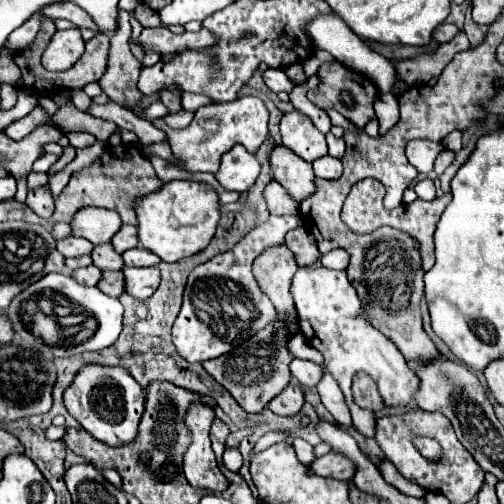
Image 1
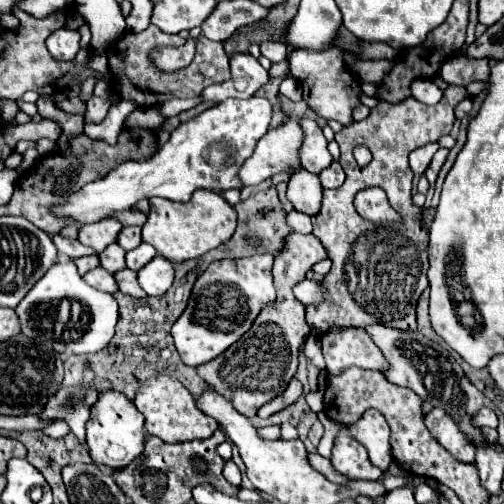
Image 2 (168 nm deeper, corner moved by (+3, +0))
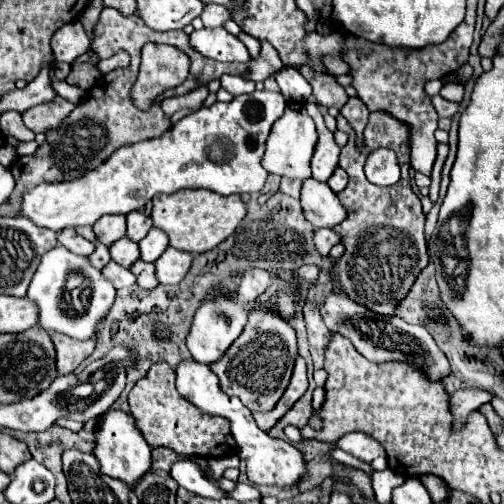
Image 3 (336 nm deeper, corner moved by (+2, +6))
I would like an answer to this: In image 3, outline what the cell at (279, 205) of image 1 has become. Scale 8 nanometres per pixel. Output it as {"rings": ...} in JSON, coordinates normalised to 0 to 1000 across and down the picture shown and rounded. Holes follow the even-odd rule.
{"rings":[[[562,353],[562,357],[558,357],[558,381],[573,385],[573,389],[581,389],[581,393],[593,393],[597,365],[601,365],[601,357],[577,357],[577,353]]]}

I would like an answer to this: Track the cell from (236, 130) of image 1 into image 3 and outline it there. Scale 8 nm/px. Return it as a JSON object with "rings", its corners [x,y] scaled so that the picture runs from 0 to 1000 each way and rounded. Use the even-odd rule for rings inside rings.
{"rings":[[[506,179],[498,187],[470,190],[450,206],[427,202],[415,214],[403,210],[399,218],[359,234],[327,266],[236,294],[232,302],[224,302],[224,310],[216,310],[216,317],[208,317],[208,325],[161,353],[133,361],[81,361],[77,369],[46,385],[46,405],[34,429],[58,433],[69,448],[97,452],[117,464],[129,452],[185,448],[208,425],[256,425],[264,417],[280,417],[308,385],[343,385],[363,373],[415,373],[438,389],[518,381],[534,349],[534,341],[518,329],[526,278],[538,262],[542,242],[562,230],[565,210],[569,202],[562,187],[538,179]]]}

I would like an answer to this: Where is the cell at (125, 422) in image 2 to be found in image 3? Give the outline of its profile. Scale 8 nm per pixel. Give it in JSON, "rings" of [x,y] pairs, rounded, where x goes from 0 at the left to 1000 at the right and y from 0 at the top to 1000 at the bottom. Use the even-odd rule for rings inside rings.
{"rings":[[[216,813],[200,829],[200,841],[192,845],[188,905],[200,921],[200,937],[248,956],[260,972],[300,929],[300,889],[288,881],[288,869],[280,865],[280,857],[272,857],[272,845],[264,841],[264,825],[240,813]]]}

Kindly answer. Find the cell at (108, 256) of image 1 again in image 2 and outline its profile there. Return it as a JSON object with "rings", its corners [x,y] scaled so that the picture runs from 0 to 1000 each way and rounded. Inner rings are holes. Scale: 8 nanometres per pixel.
{"rings":[[[218,484],[206,500],[194,504],[194,512],[198,512],[198,528],[202,528],[206,536],[214,536],[218,544],[226,544],[226,540],[250,532],[246,504],[250,504],[250,496],[242,496],[234,484]]]}

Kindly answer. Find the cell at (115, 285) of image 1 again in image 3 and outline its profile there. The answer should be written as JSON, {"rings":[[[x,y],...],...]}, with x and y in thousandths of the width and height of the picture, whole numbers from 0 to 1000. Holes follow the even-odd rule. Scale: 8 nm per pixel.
{"rings":[[[272,516],[260,528],[260,540],[272,548],[272,563],[280,571],[308,571],[308,567],[315,567],[315,560],[308,552],[308,528],[304,524],[284,520],[284,516]]]}

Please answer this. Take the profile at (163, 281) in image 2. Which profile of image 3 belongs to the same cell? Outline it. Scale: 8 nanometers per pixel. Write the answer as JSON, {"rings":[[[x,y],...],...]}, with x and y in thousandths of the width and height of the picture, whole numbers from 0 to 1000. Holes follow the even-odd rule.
{"rings":[[[335,488],[319,504],[319,512],[308,520],[312,556],[319,563],[355,563],[367,552],[367,544],[375,540],[379,520],[383,520],[383,504]]]}

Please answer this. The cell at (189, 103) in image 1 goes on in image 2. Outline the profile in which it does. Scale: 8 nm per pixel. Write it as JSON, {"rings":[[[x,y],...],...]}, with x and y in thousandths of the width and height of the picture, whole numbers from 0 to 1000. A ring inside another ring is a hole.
{"rings":[[[464,107],[456,115],[460,155],[440,167],[421,167],[393,190],[401,202],[444,202],[448,194],[496,194],[516,171],[536,163],[532,139],[500,107]]]}

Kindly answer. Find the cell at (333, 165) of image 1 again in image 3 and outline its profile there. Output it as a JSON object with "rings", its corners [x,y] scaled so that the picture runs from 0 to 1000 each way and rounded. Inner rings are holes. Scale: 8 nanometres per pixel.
{"rings":[[[669,333],[669,341],[661,341],[661,349],[653,353],[653,373],[665,381],[665,385],[673,385],[673,381],[681,381],[681,373],[688,369],[688,361],[692,361],[692,349],[688,349],[688,341],[681,337],[681,333]]]}

